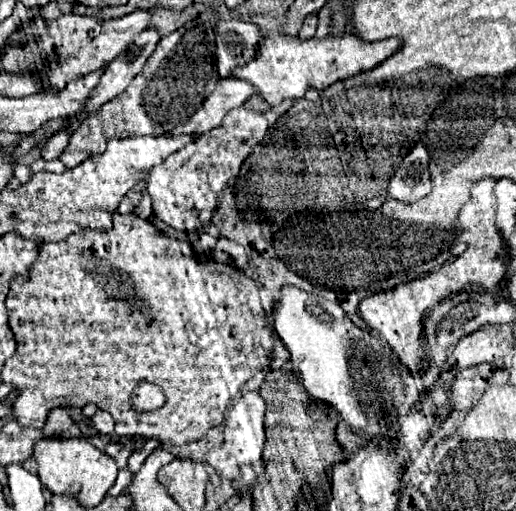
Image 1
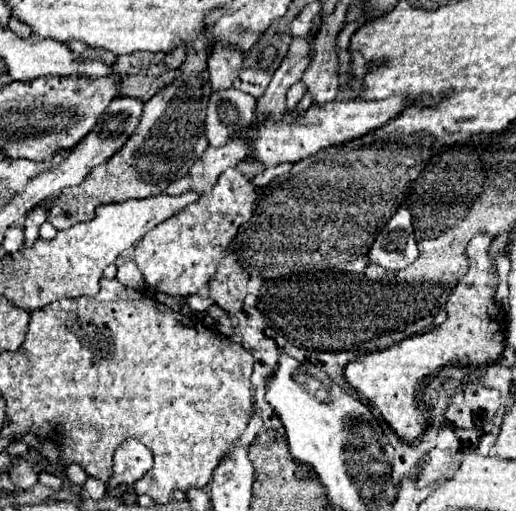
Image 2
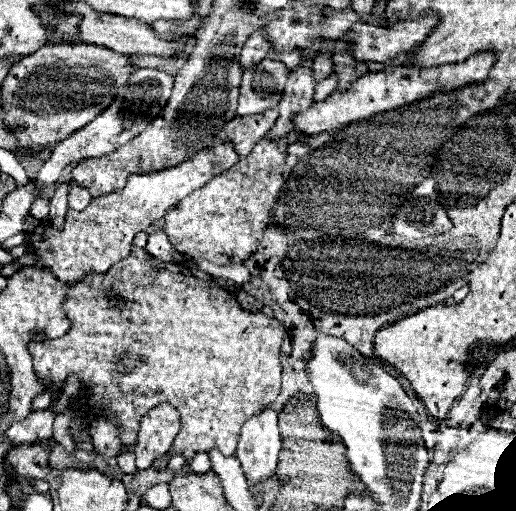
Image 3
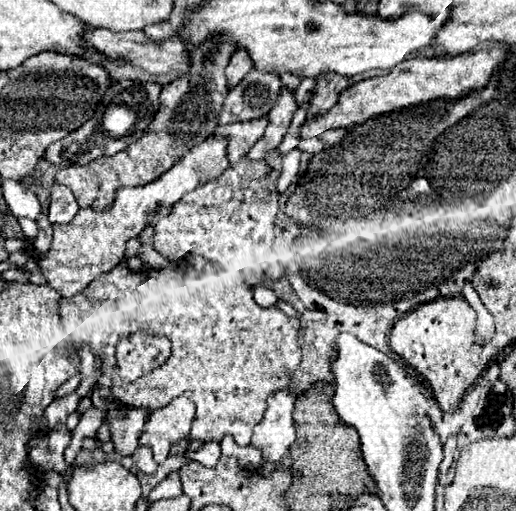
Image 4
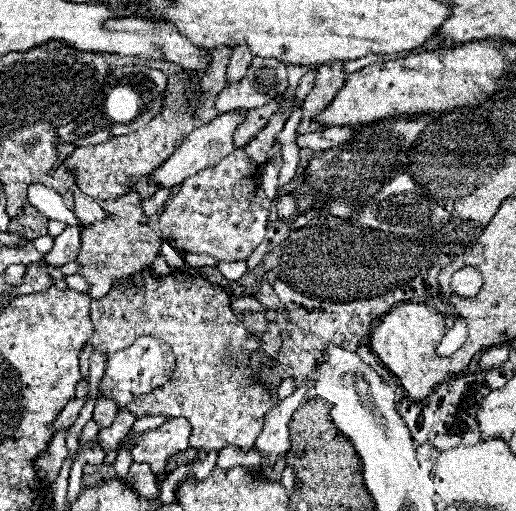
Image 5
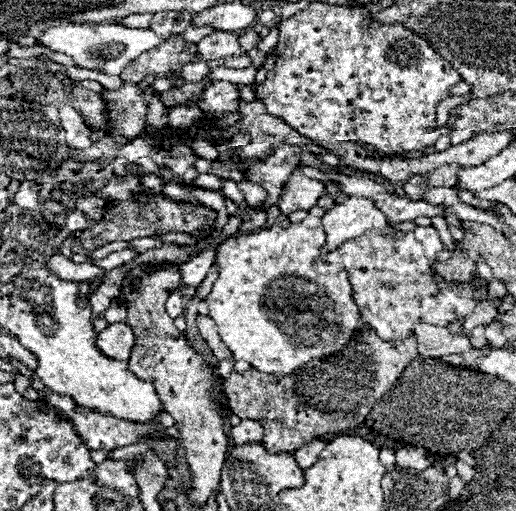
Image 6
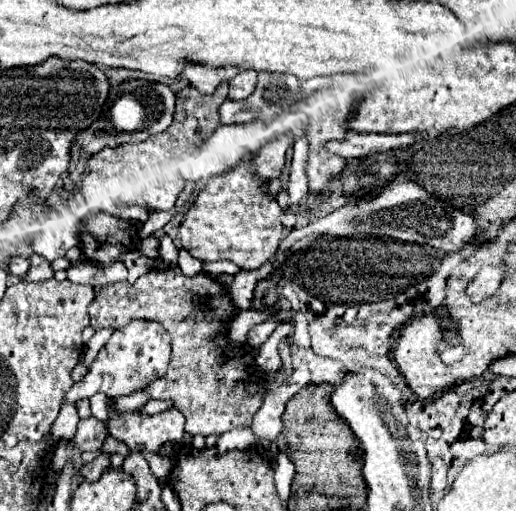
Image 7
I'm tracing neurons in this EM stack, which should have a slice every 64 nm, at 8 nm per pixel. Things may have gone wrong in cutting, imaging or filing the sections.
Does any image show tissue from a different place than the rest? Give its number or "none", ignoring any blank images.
6

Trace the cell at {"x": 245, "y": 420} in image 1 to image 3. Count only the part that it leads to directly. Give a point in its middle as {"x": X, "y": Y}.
{"x": 261, "y": 443}

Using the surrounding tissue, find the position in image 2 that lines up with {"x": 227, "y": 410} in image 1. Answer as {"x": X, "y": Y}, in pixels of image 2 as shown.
{"x": 213, "y": 473}

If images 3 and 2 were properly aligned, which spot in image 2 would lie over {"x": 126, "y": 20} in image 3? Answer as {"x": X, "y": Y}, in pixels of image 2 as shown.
{"x": 95, "y": 53}

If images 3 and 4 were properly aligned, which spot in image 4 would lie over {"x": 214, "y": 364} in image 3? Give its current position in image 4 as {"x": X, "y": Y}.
{"x": 228, "y": 356}

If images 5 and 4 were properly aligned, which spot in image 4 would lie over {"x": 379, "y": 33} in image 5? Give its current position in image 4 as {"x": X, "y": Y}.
{"x": 375, "y": 49}

